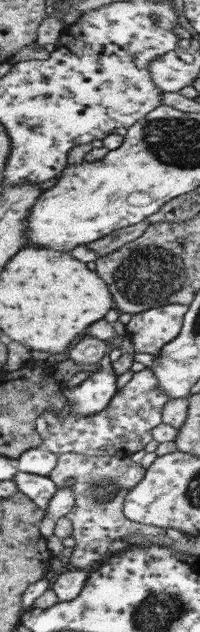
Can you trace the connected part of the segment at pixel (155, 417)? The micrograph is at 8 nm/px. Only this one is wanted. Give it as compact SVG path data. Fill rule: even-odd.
M144 368L133 374L130 381L115 393L115 397L111 399L109 407L103 409L101 413L89 415L89 417L83 417L83 415L79 416L78 414L71 415L71 413L69 413L65 419L61 419L58 415L59 411L47 409L47 411L43 411L43 413L39 415L39 419L37 419L37 429L43 438L43 446L57 455L73 452L90 456L127 458L133 455L133 453L145 449L147 443L153 441L153 431L163 423L163 410L165 410L165 404L167 404L169 400L171 400L171 397L165 395L165 393L158 388L155 373L153 373L150 368Z

